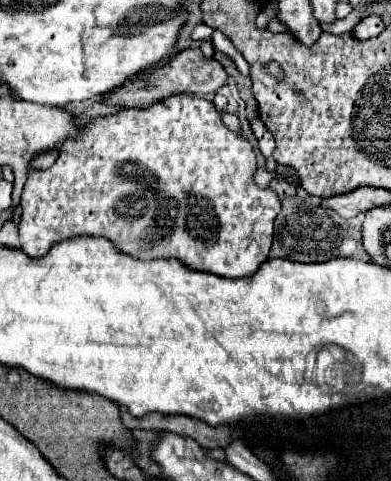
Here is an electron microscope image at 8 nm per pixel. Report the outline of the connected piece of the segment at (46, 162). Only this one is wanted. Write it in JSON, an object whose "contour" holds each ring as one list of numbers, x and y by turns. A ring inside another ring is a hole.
{"contour":[[55,148,50,150,49,152,42,153,42,155,36,156,29,163,29,168,34,169,47,169,56,161,56,157,58,155,59,149],[53,154,53,155,52,155]]}

